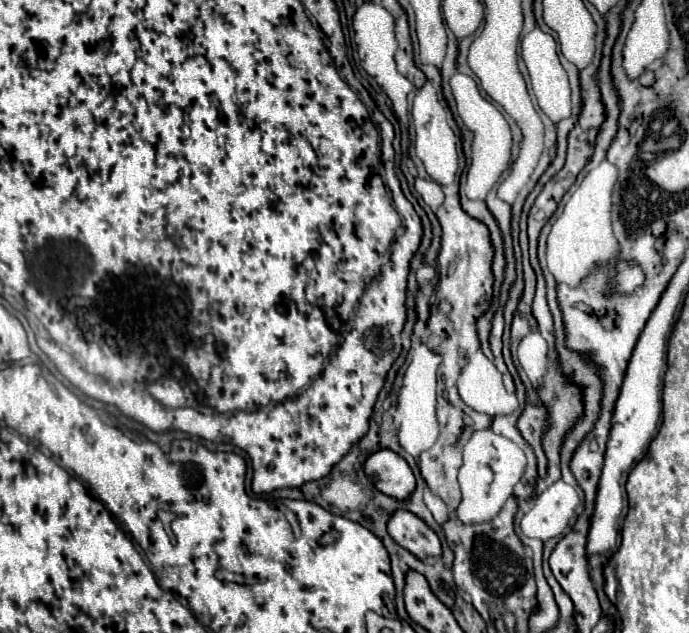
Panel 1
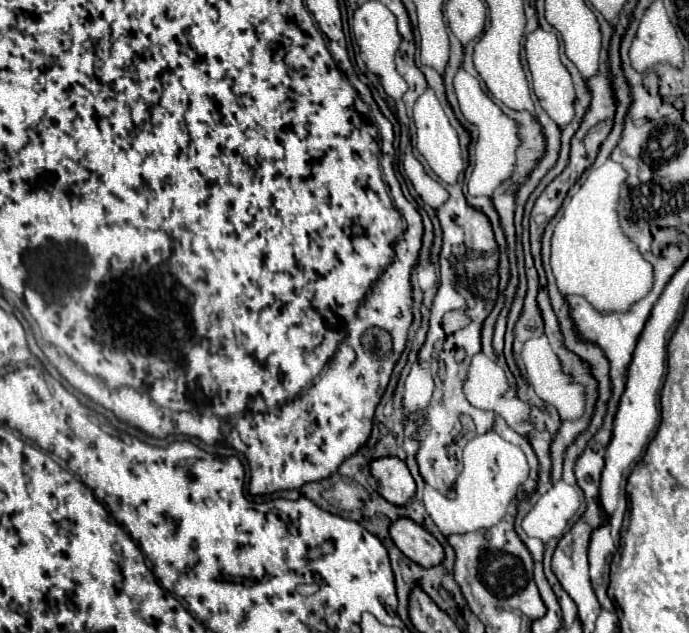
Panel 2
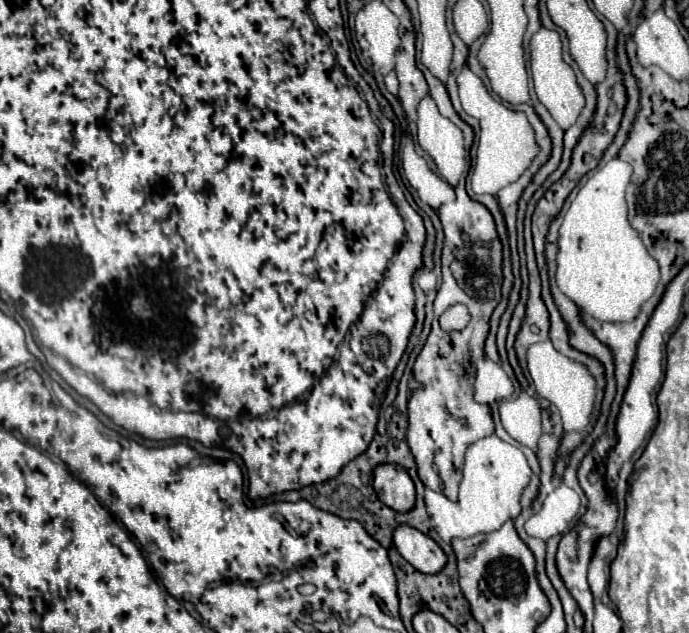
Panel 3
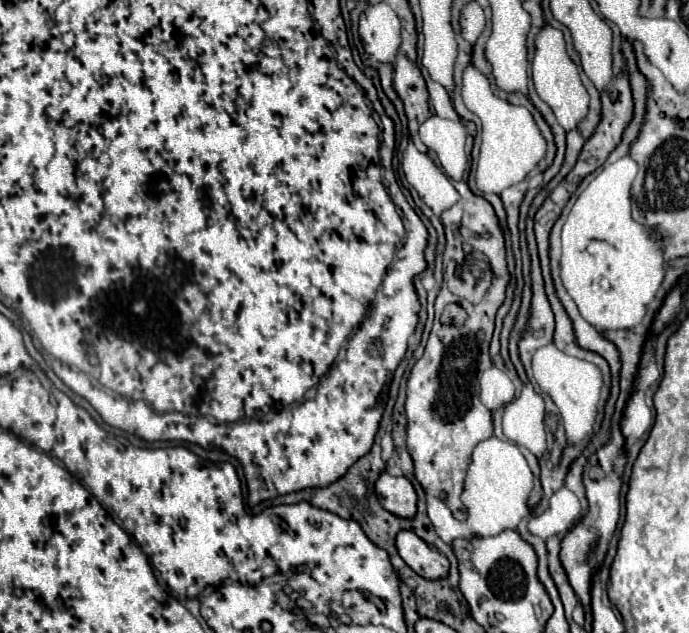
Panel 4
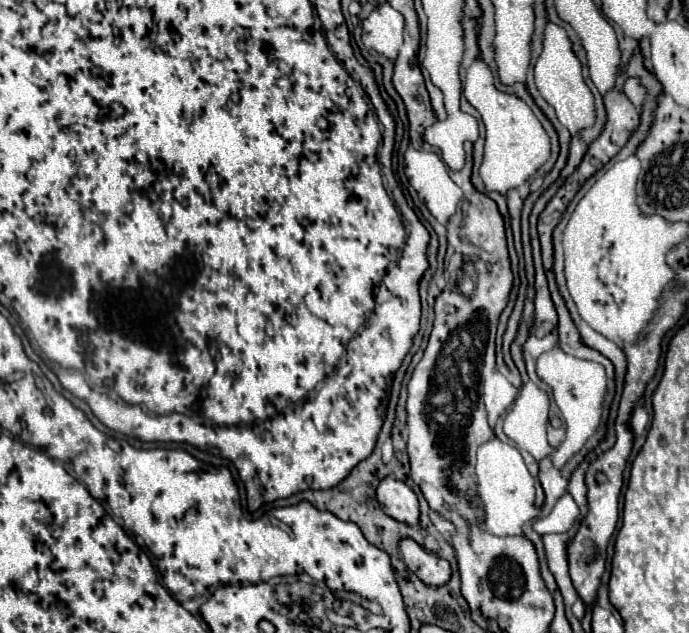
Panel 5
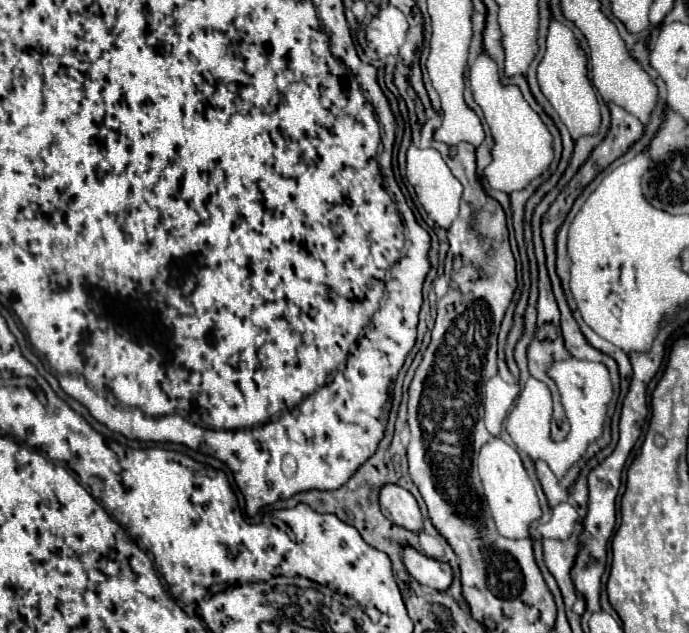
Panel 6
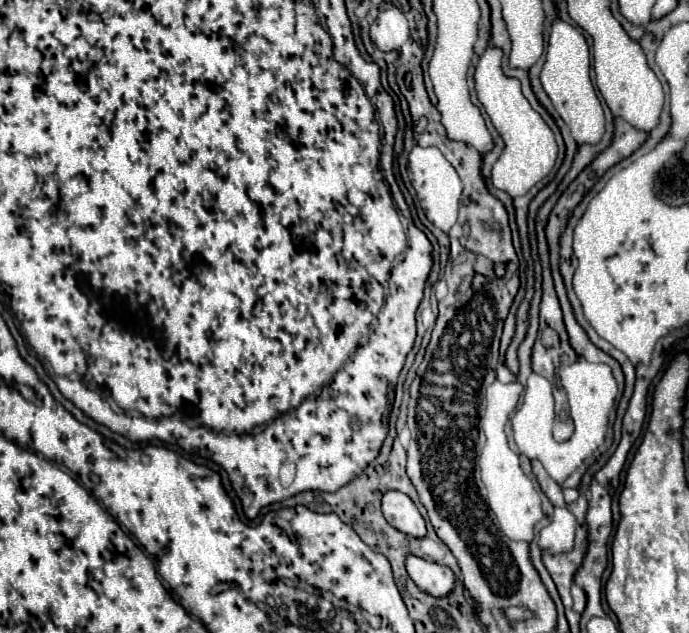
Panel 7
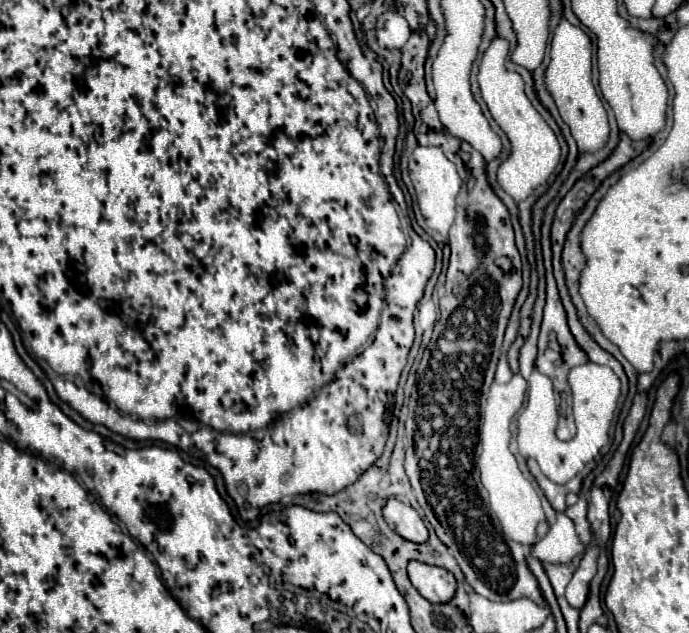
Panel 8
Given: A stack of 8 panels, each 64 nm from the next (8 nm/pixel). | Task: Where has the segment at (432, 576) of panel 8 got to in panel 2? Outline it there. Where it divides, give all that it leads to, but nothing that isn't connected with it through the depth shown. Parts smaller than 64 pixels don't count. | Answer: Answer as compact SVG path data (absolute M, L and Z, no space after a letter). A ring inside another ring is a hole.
M408 518L396 520L390 528L390 536L394 544L400 548L400 552L412 562L420 564L422 568L438 566L444 560L444 550L440 542Z

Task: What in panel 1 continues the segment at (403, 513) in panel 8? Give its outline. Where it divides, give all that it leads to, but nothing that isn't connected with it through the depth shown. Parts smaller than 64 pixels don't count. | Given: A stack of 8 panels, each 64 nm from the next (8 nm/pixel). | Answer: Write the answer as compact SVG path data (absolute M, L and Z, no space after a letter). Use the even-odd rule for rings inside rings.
M380 450L372 454L366 460L364 468L366 474L374 478L374 486L390 498L406 500L416 488L416 480L410 466L402 456L392 450Z

